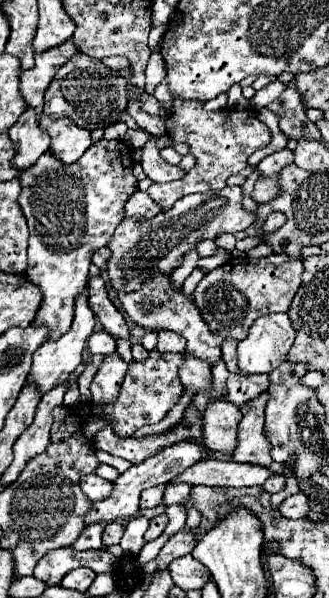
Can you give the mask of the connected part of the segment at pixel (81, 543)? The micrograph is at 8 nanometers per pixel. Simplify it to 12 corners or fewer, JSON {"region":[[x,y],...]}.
{"region":[[108,523],[88,525],[72,545],[78,551],[100,549]]}

